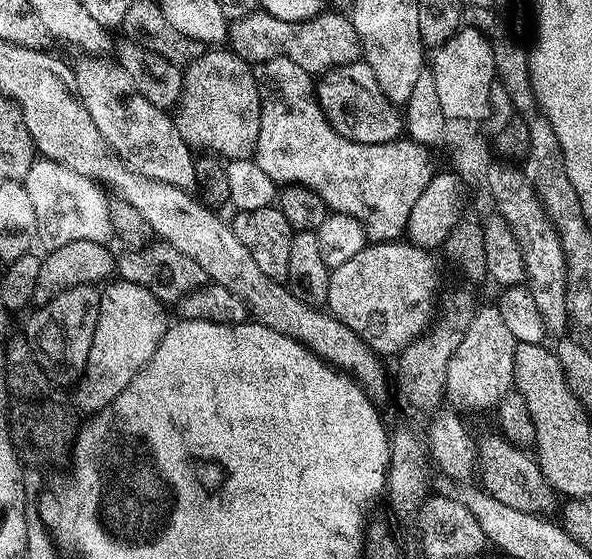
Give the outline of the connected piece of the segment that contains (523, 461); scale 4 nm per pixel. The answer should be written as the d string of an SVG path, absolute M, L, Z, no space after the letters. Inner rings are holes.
M499 435L480 438L477 446L479 448L477 477L483 481L482 490L486 494L501 501L501 505L519 509L521 513L531 513L542 517L552 514L550 511L554 509L557 502L556 493L549 485L549 481L545 481L538 462L524 448L515 446Z

